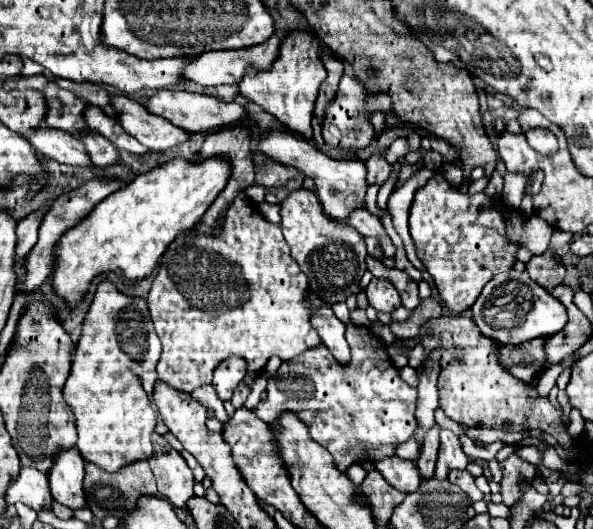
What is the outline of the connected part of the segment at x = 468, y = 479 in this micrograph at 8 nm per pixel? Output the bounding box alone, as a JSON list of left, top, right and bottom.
[447,470,483,502]

